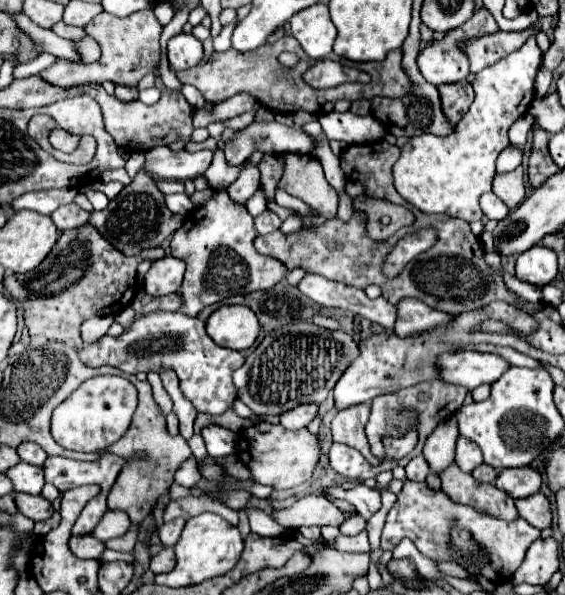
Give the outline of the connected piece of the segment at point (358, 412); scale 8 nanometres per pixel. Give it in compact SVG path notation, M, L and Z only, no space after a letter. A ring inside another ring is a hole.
M358 403L354 407L338 411L336 417L332 419L332 425L330 425L332 437L336 443L346 443L350 447L354 441L354 449L358 449L366 459L378 459L370 453L370 443L368 443L366 433L364 433L366 417L368 417L368 405L366 403Z

